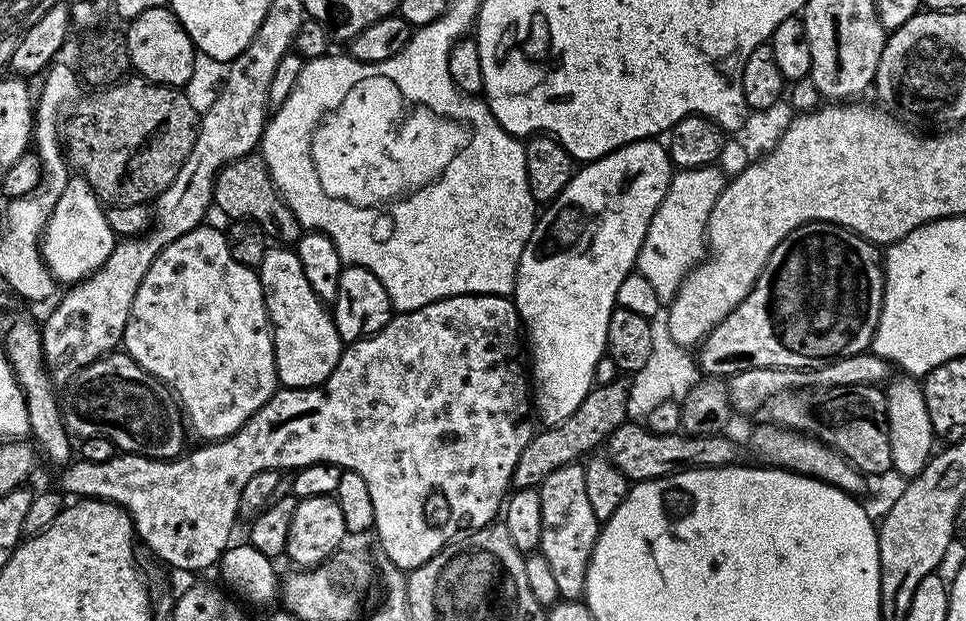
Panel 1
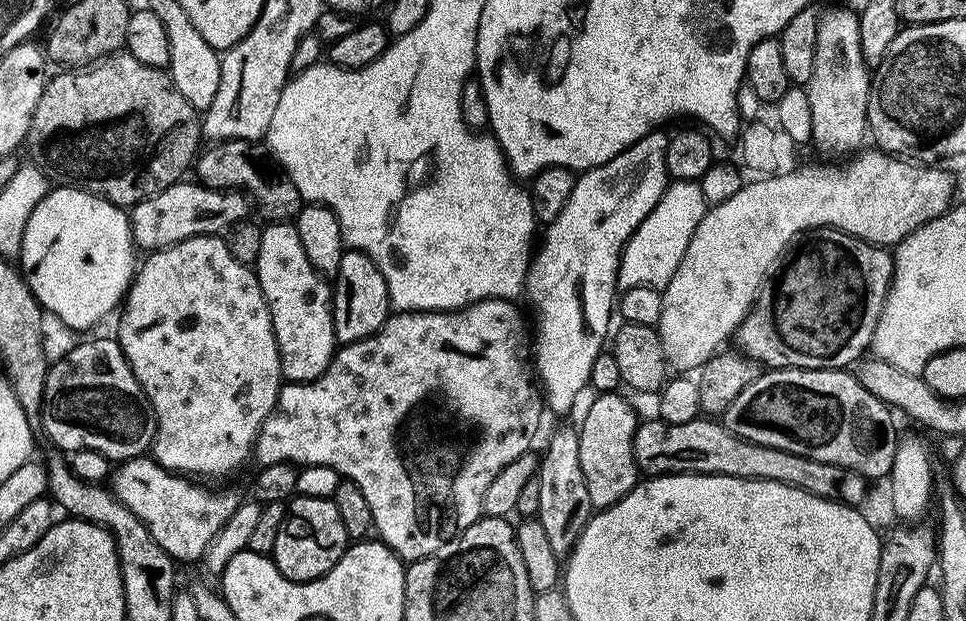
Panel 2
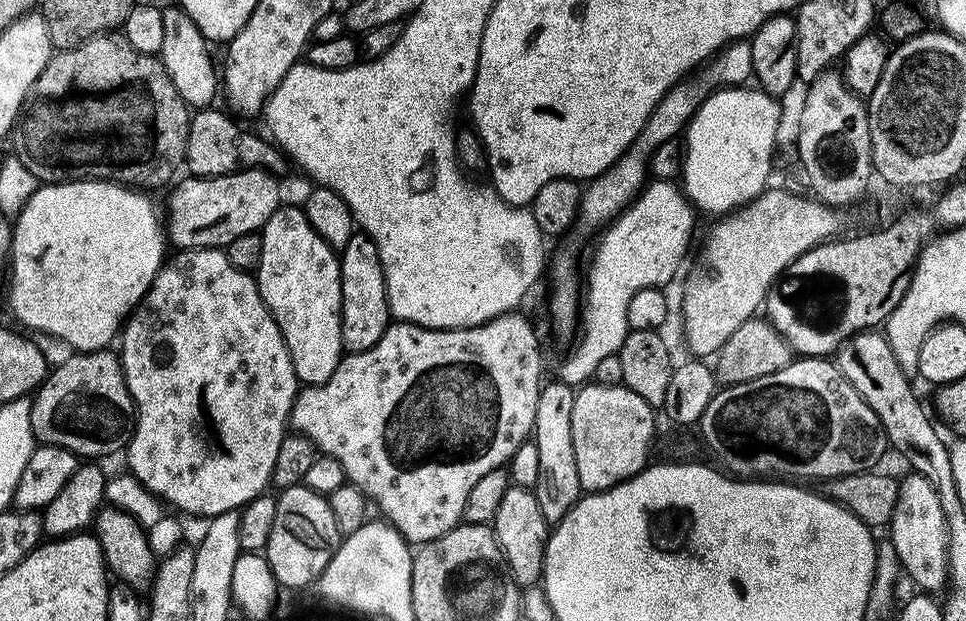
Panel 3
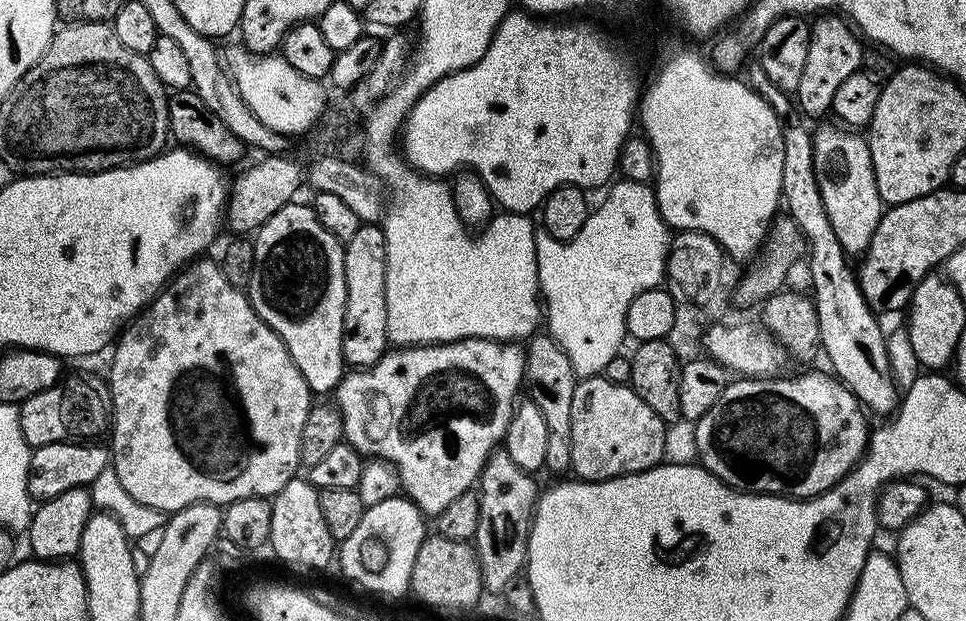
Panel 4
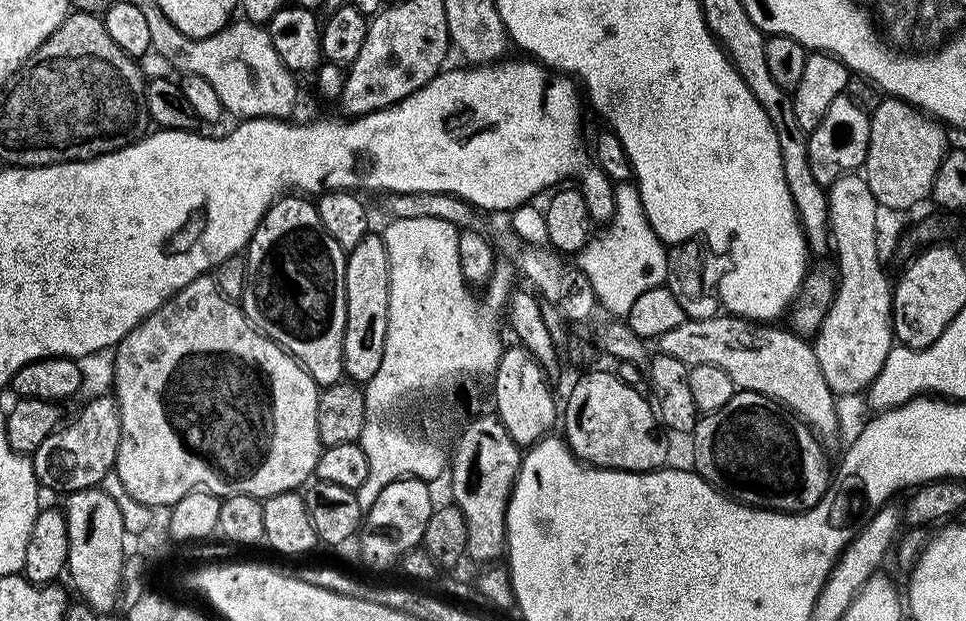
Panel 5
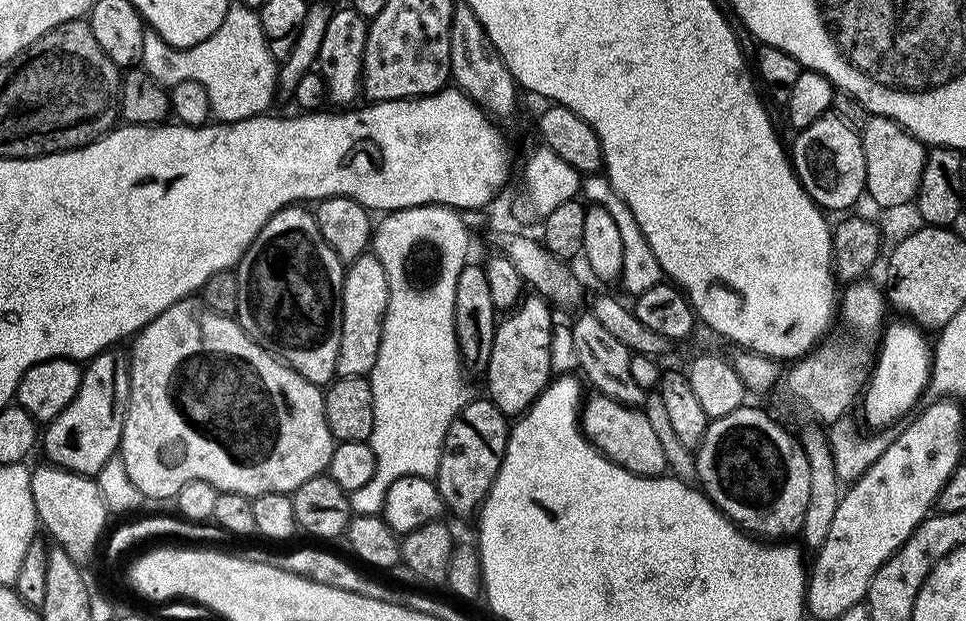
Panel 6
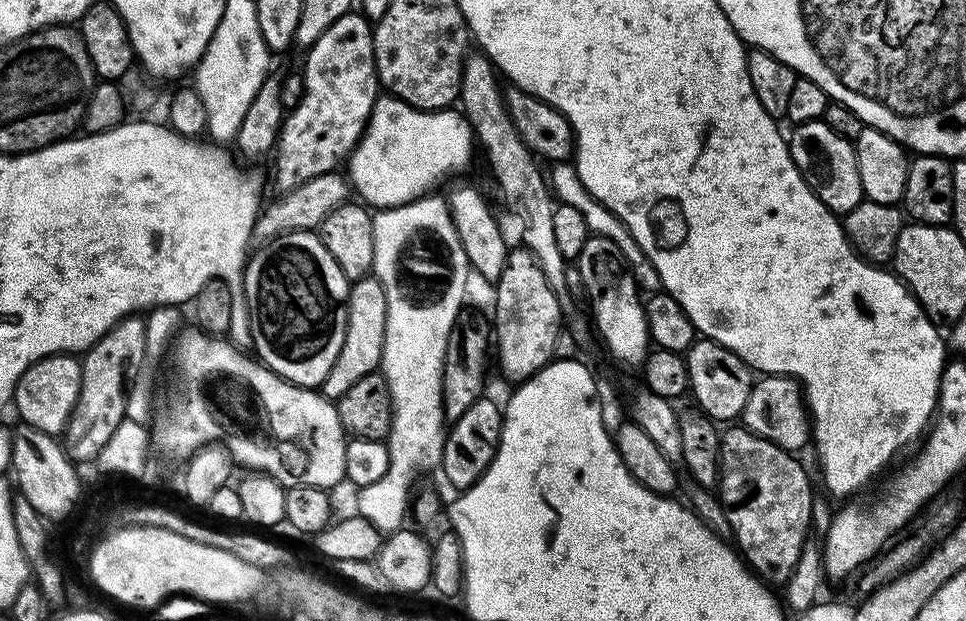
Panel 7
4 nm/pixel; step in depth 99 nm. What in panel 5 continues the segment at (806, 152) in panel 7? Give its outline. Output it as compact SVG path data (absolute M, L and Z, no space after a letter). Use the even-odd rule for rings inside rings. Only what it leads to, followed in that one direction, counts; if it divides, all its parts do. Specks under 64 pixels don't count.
M845 94L834 98L834 102L830 102L830 110L826 110L816 127L807 133L810 171L825 186L830 186L840 176L855 173L863 165L864 156L868 152L870 116L850 96Z

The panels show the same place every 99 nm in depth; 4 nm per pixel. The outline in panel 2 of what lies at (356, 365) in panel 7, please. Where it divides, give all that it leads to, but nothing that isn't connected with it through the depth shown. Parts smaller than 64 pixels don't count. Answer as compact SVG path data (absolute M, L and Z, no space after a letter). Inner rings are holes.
M345 251L332 288L332 317L337 341L341 345L353 344L374 336L387 322L389 315L388 283L378 266L374 266L374 262L365 252Z

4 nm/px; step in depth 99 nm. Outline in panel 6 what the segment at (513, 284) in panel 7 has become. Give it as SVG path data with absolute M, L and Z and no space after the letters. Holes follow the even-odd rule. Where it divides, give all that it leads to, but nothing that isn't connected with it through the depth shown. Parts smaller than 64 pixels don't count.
M528 294L508 316L499 321L490 351L487 399L507 418L519 418L544 393L554 373L551 366L551 336L554 327L553 305L541 295Z

